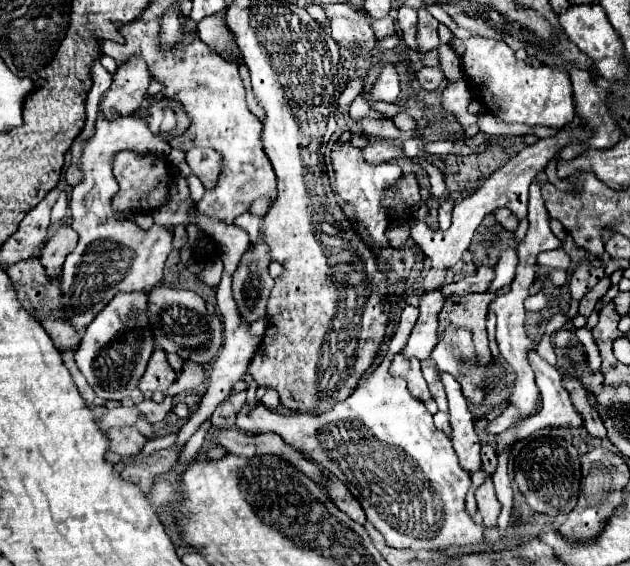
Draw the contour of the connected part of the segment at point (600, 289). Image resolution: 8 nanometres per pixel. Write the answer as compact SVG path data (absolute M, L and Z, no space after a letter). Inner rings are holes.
M603 277L583 299L581 299L581 311L585 311L585 313L589 313L589 311L593 311L593 307L595 307L595 303L607 293L607 289L609 289L609 285L611 285L611 281L609 281L609 277Z

